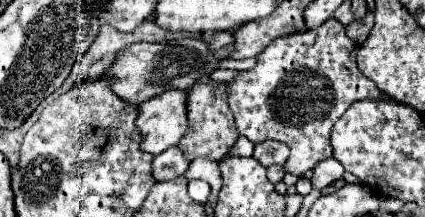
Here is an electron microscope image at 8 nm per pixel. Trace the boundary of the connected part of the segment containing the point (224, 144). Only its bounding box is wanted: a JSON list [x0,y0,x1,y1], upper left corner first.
[178,80,240,160]

